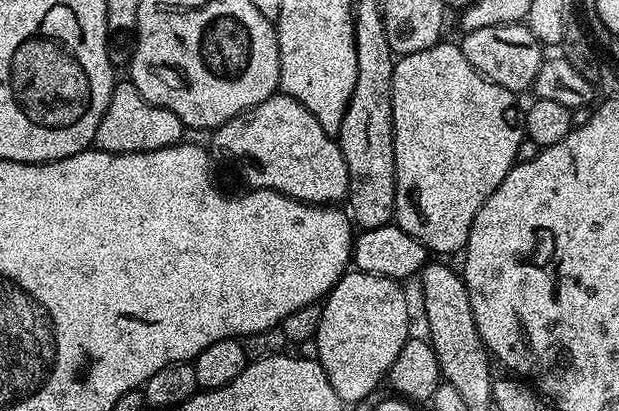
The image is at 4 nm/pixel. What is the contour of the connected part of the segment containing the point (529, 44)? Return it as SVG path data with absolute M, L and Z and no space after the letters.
M522 22L489 25L485 29L466 32L462 37L465 61L469 61L469 65L473 65L473 69L477 69L486 79L516 93L522 93L534 84L537 69L545 58L545 47Z

